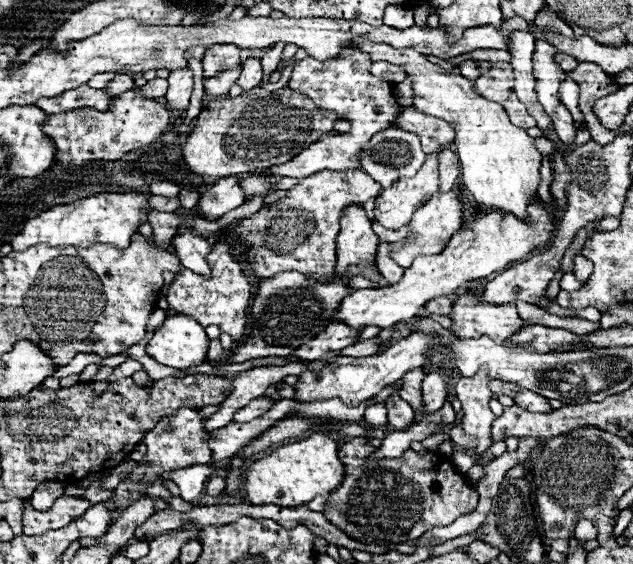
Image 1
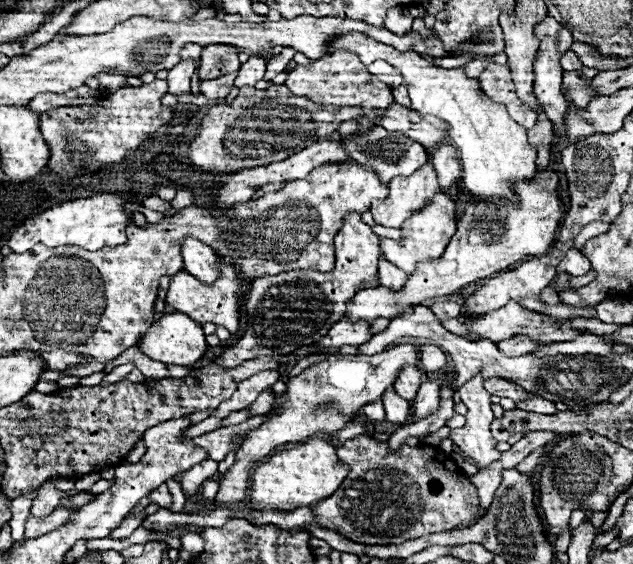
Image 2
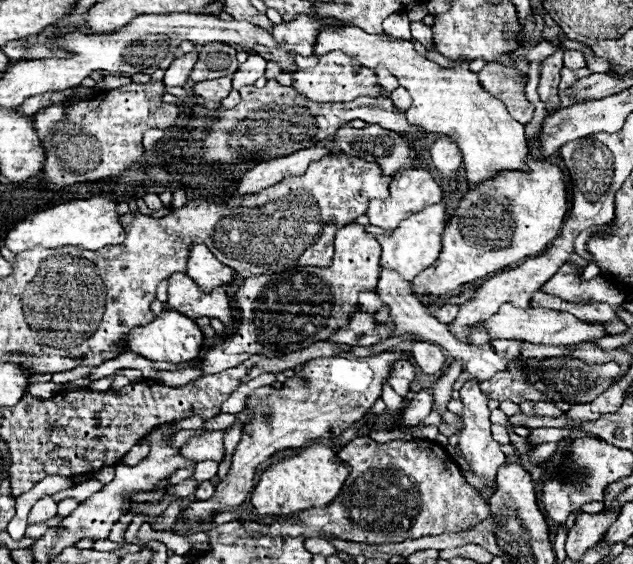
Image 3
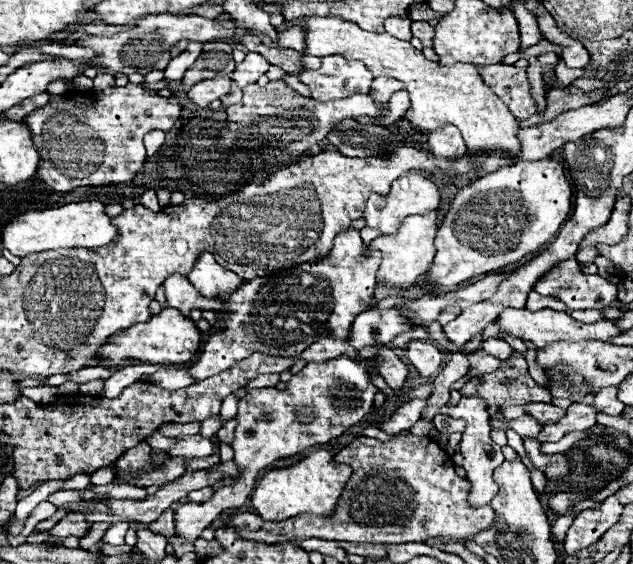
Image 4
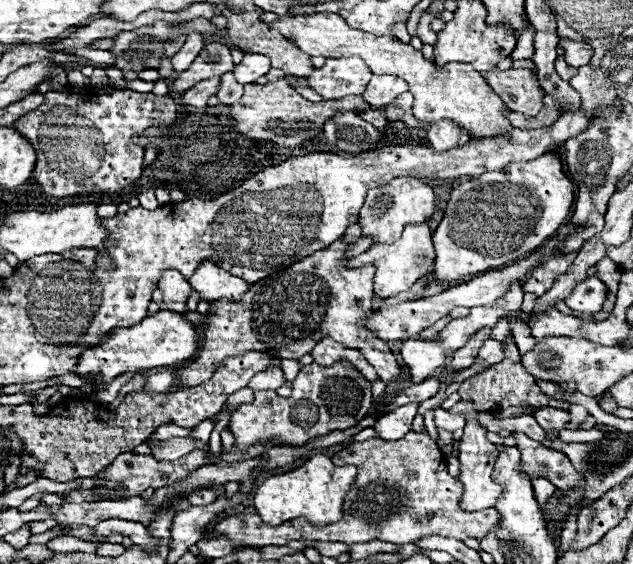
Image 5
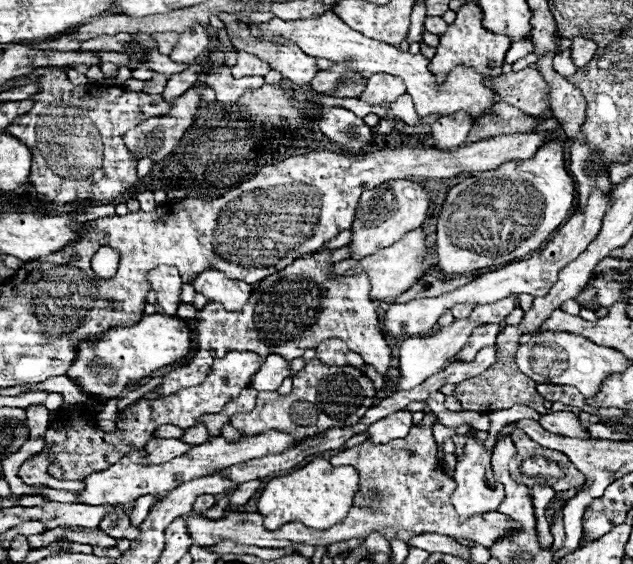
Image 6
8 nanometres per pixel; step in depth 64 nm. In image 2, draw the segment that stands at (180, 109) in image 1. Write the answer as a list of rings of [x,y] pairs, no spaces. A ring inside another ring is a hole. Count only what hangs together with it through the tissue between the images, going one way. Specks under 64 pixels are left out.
[[[182,60],[180,64],[176,64],[170,72],[168,72],[168,92],[172,96],[182,96],[182,94],[190,94],[190,78],[194,74],[196,68],[196,60]]]

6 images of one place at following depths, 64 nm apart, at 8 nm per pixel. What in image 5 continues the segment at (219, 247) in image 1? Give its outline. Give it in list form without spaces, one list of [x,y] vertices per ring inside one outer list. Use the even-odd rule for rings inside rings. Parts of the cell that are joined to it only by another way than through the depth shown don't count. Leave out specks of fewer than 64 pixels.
[[[166,270],[158,282],[158,288],[164,292],[166,310],[184,312],[188,296],[192,294],[192,286],[188,286],[186,278],[178,270]]]

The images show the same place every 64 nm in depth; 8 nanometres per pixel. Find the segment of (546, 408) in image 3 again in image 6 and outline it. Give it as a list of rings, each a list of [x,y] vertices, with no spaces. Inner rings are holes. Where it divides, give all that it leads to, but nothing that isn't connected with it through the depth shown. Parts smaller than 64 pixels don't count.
[[[548,412],[542,414],[538,420],[544,430],[560,436],[572,436],[572,438],[588,438],[588,430],[580,426],[578,416],[572,412]]]

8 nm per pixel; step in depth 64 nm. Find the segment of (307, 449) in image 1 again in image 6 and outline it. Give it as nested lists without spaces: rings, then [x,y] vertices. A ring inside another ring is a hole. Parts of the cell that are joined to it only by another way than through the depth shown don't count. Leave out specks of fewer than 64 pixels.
[[[316,458],[310,464],[306,464],[304,468],[288,474],[288,476],[280,476],[280,478],[272,478],[264,490],[260,492],[260,498],[256,502],[258,512],[264,516],[264,526],[268,530],[278,530],[282,524],[286,522],[304,522],[306,526],[314,528],[314,530],[326,530],[338,522],[342,522],[348,514],[348,510],[352,508],[352,496],[358,492],[358,474],[356,468],[352,466],[338,466],[334,468],[326,458]]]

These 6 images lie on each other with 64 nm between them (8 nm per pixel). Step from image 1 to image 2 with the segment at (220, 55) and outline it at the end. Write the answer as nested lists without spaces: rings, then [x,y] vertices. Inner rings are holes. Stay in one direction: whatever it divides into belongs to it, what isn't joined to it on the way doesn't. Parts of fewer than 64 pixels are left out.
[[[204,46],[198,68],[200,80],[212,80],[222,74],[238,72],[240,68],[238,52],[240,50],[236,46]]]

